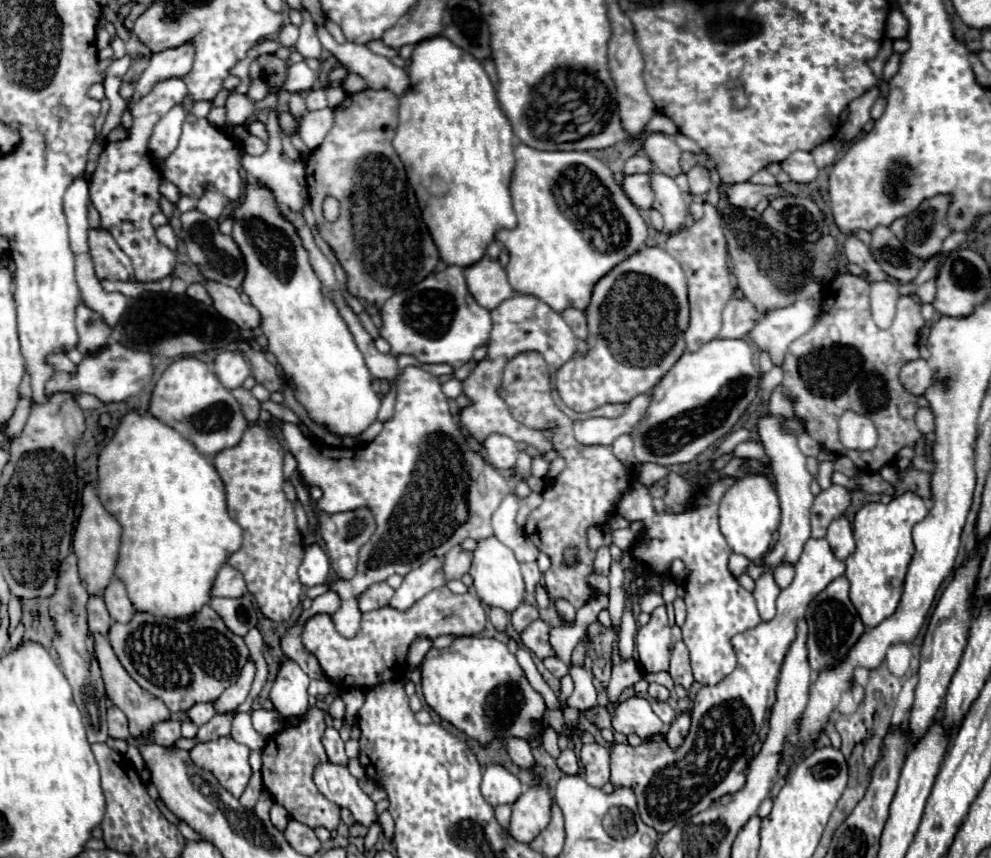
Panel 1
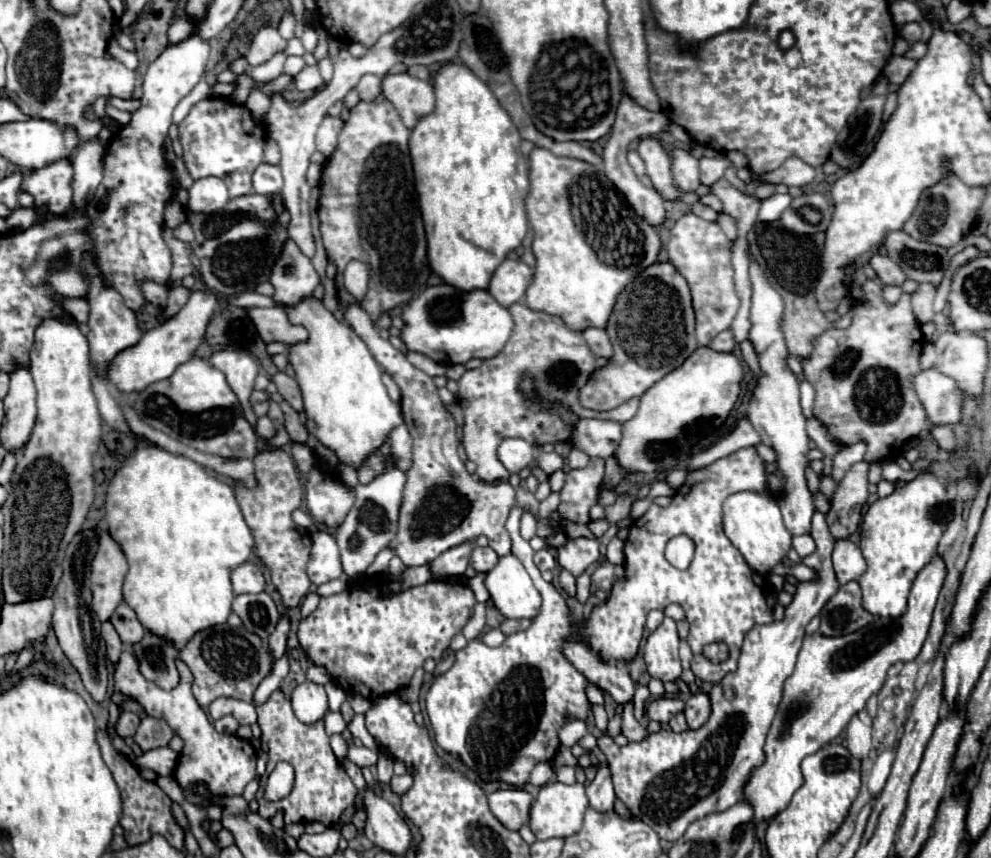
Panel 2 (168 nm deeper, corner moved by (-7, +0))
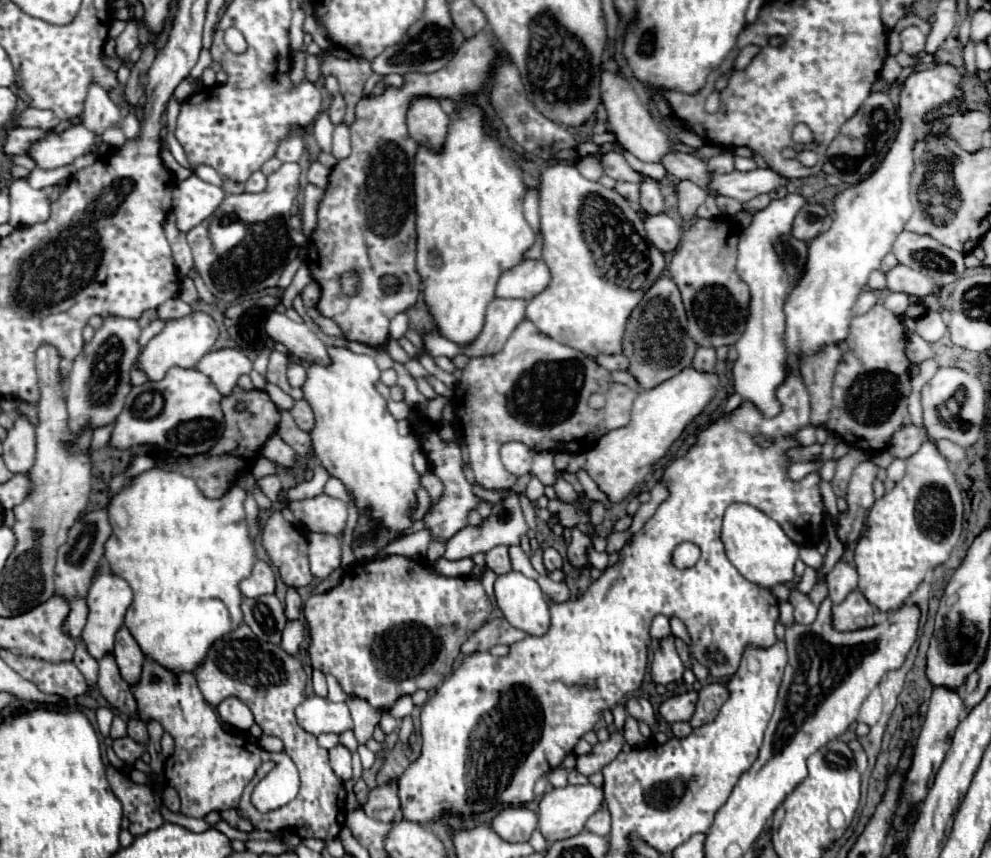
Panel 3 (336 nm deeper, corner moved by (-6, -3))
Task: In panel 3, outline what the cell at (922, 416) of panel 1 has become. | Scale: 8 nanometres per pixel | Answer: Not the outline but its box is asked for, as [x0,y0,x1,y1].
[936,440,966,462]

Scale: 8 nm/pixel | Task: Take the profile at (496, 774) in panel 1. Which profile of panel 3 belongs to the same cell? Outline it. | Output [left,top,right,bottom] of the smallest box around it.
[492,806,538,842]

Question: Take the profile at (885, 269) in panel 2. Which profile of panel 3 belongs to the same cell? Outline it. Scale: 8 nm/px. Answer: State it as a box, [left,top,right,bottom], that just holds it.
[886,266,940,298]

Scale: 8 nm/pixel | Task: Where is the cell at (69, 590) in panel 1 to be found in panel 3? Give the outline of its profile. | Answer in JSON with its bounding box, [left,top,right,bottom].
[54,510,110,638]

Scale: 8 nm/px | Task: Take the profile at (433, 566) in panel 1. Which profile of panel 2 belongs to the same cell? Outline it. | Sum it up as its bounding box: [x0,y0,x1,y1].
[431,543,471,581]

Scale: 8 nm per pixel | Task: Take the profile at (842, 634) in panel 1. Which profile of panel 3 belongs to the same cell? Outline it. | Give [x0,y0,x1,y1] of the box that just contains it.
[832,590,874,630]

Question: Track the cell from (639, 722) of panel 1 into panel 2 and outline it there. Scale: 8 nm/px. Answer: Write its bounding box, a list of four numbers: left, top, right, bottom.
[645,697,685,723]

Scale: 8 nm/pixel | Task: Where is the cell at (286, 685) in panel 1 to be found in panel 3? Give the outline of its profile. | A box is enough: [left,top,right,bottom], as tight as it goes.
[296,696,352,736]

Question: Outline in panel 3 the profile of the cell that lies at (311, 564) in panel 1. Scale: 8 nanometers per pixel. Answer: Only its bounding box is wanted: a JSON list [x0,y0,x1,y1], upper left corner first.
[308,534,340,580]

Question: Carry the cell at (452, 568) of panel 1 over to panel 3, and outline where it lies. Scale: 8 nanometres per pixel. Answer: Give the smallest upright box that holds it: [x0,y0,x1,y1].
[486,546,510,574]

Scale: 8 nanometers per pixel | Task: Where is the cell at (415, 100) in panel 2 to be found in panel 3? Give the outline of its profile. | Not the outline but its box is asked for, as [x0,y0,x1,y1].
[408,98,450,152]

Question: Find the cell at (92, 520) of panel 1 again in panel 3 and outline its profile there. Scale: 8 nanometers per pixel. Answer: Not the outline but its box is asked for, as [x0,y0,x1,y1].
[82,572,132,660]

